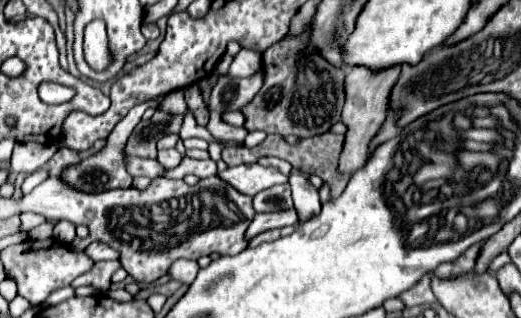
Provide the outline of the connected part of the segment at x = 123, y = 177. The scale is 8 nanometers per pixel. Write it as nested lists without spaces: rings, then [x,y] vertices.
[[[157,96],[153,100],[147,100],[143,104],[137,104],[135,108],[131,108],[131,112],[115,126],[115,130],[111,132],[111,136],[107,138],[107,146],[95,154],[95,156],[89,156],[85,158],[83,162],[79,162],[77,166],[69,168],[63,172],[63,180],[71,186],[75,186],[77,190],[83,190],[83,192],[105,192],[105,190],[113,190],[113,188],[129,188],[133,178],[127,174],[125,170],[125,162],[123,162],[123,146],[125,146],[125,140],[131,136],[133,128],[141,122],[141,116],[145,114],[147,108],[157,108],[161,104],[165,96]]]

